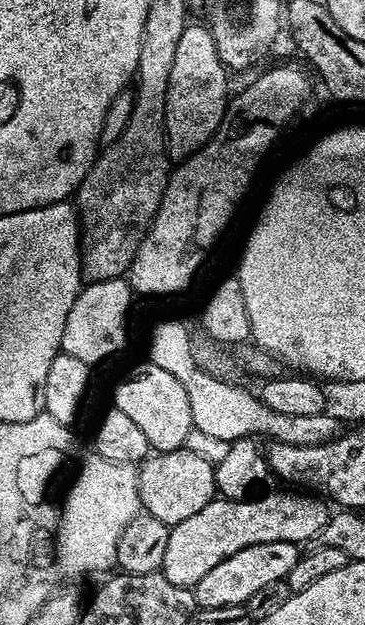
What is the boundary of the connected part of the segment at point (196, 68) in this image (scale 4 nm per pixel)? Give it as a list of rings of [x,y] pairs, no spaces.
[[[188,23],[186,30],[182,30],[178,50],[174,53],[174,70],[170,70],[168,101],[164,115],[166,147],[173,161],[187,160],[216,135],[220,123],[224,121],[224,109],[230,99],[228,76],[229,69],[220,61],[218,46],[214,46],[212,31],[207,23]]]

